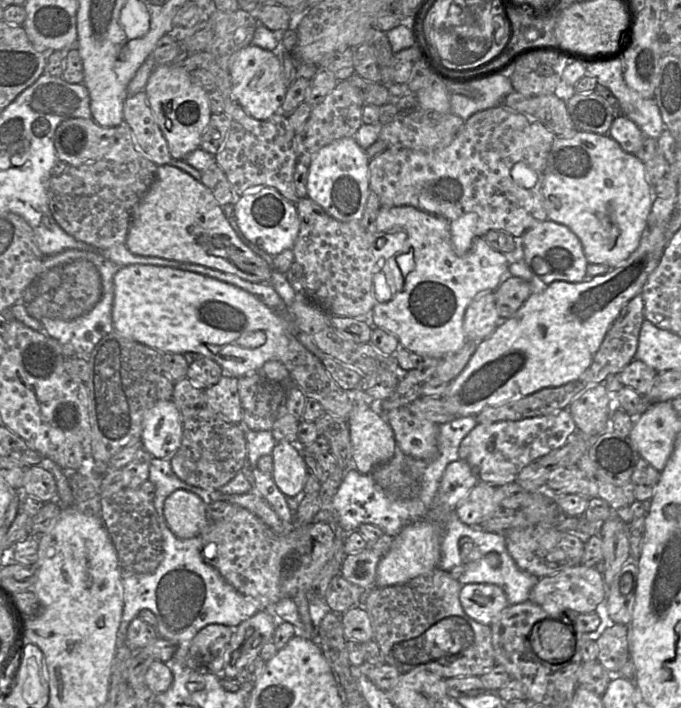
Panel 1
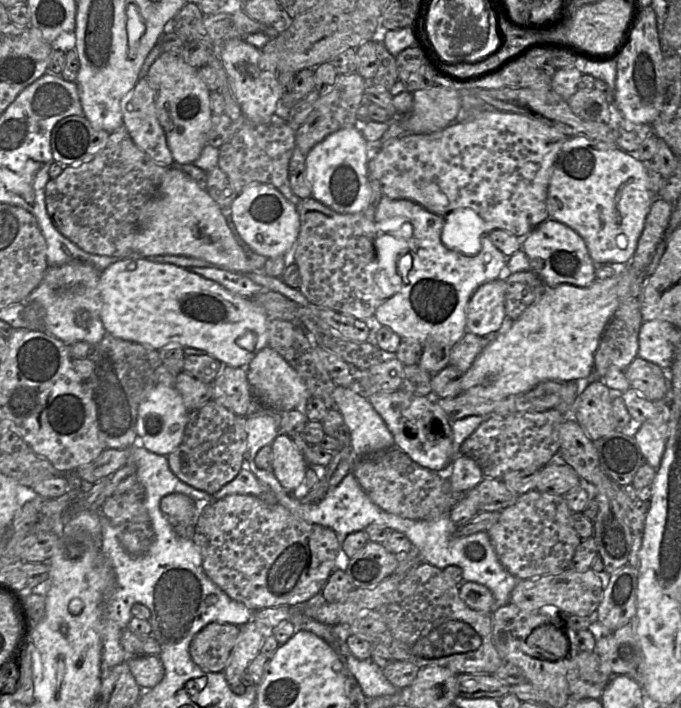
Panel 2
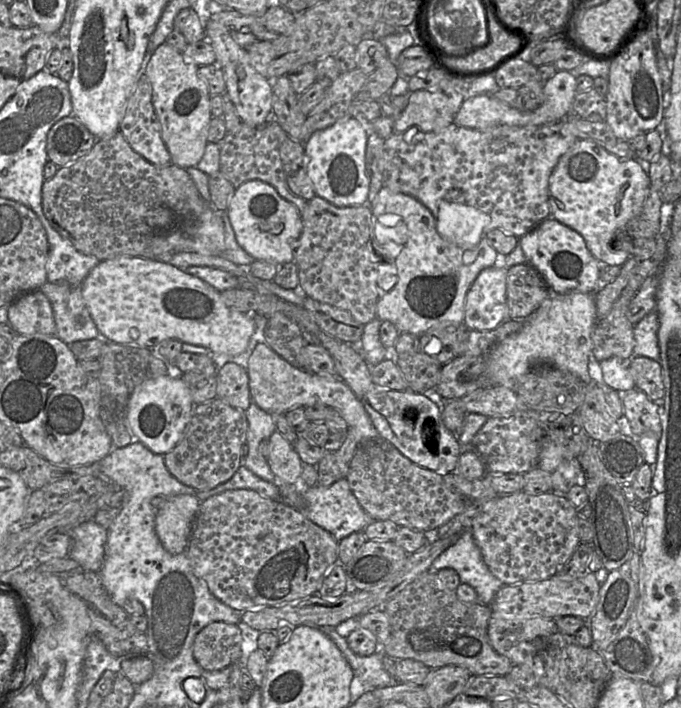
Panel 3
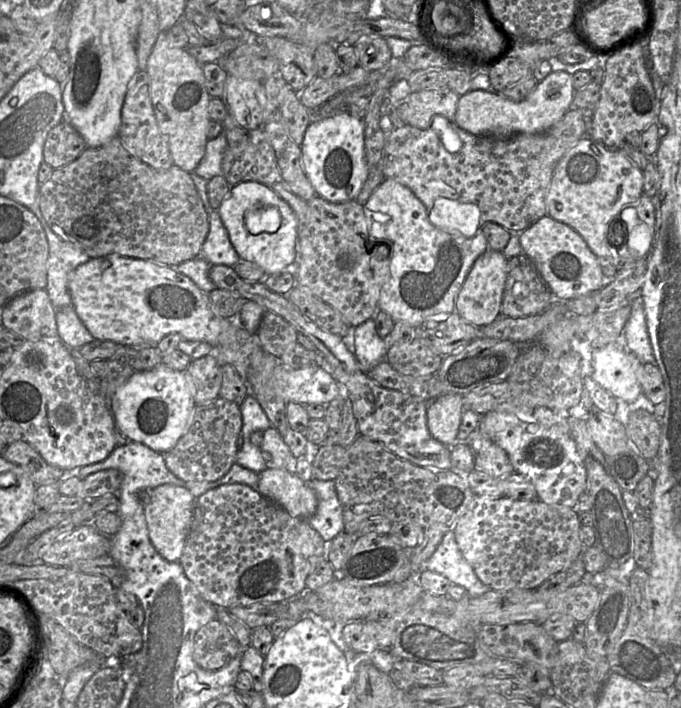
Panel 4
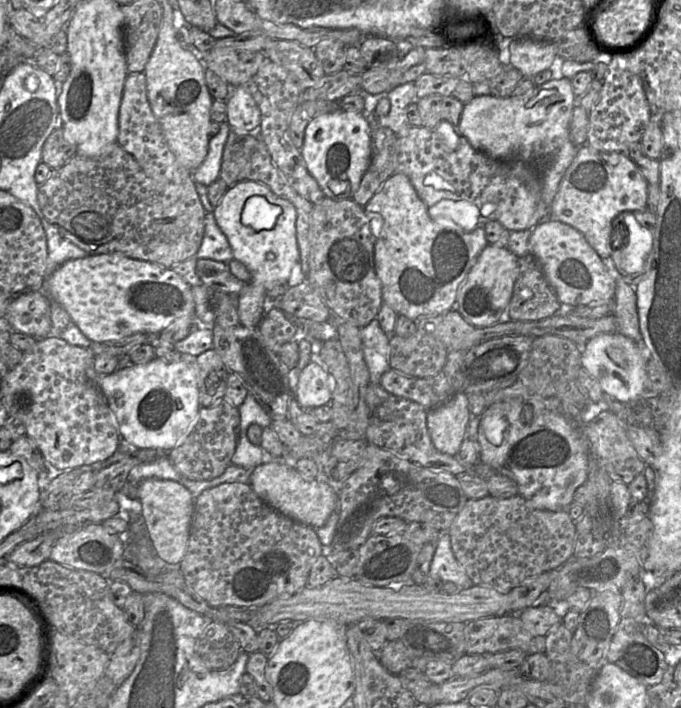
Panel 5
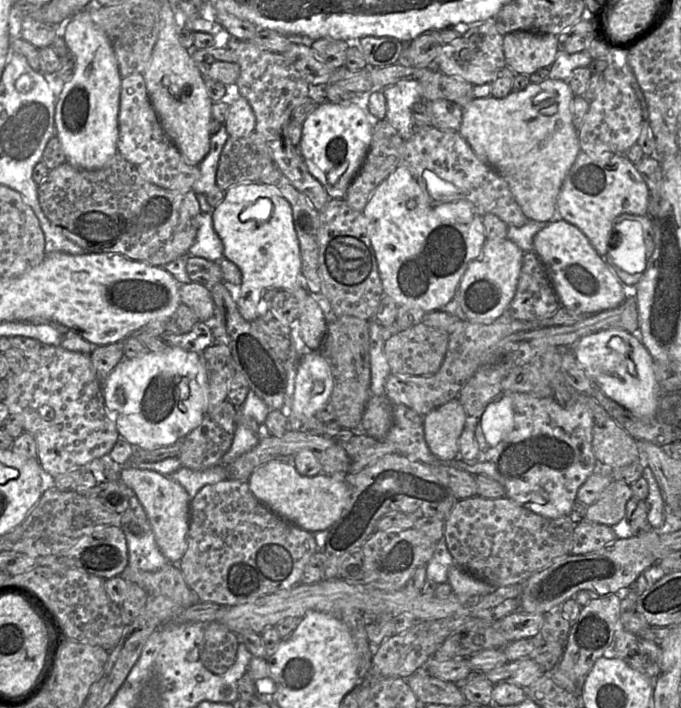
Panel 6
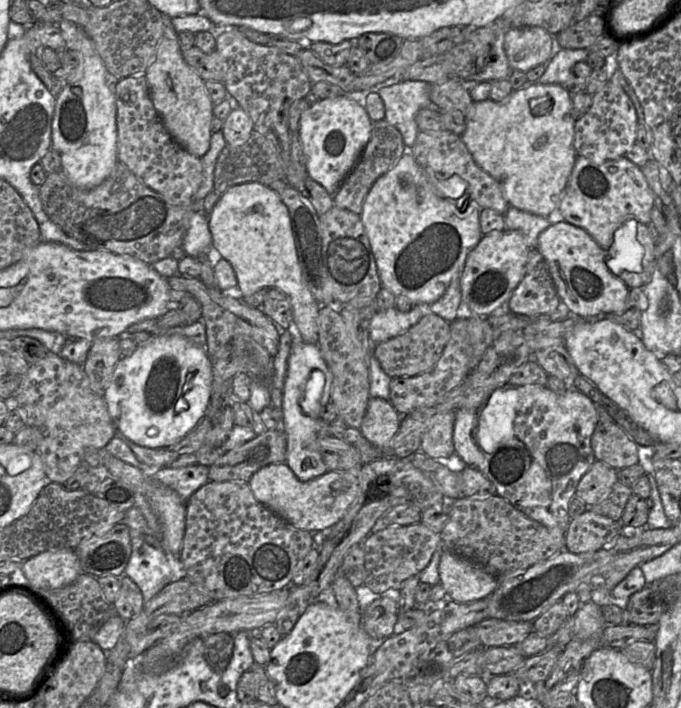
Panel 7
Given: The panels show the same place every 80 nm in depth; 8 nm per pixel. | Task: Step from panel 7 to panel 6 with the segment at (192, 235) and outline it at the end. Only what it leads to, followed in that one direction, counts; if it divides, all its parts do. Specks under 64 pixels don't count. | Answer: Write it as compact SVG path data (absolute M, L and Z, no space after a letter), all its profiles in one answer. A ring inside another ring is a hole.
M201 212L199 215L196 240L188 255L213 262L219 262L224 258L223 243L213 228L212 214Z

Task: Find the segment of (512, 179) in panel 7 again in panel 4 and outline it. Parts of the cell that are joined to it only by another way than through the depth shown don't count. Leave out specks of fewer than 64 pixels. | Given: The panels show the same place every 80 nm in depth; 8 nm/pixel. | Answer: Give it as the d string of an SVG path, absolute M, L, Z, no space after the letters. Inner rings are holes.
M565 70L552 71L521 102L514 102L493 90L468 92L459 99L454 122L474 136L510 139L519 134L541 134L558 123L572 108L574 95L572 75Z

